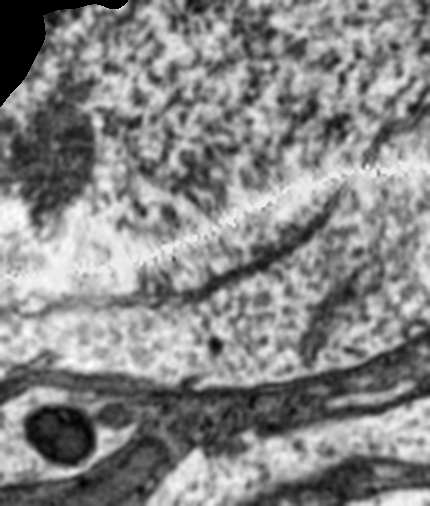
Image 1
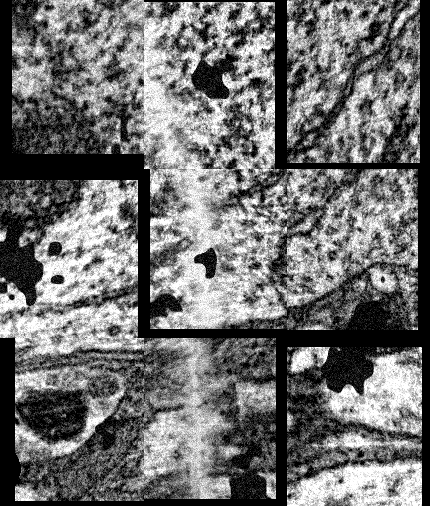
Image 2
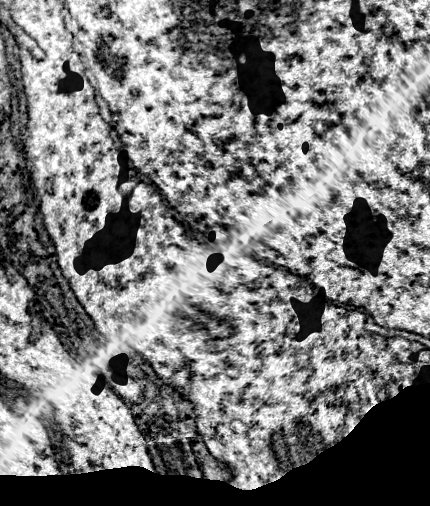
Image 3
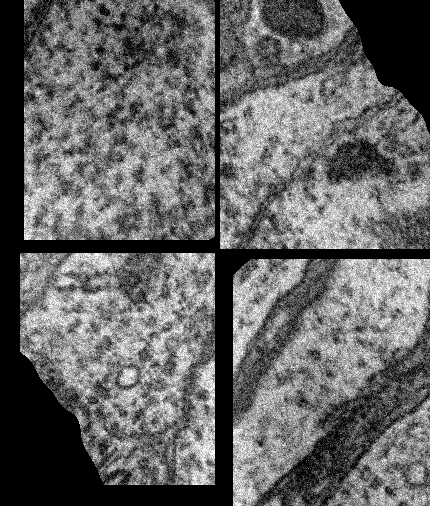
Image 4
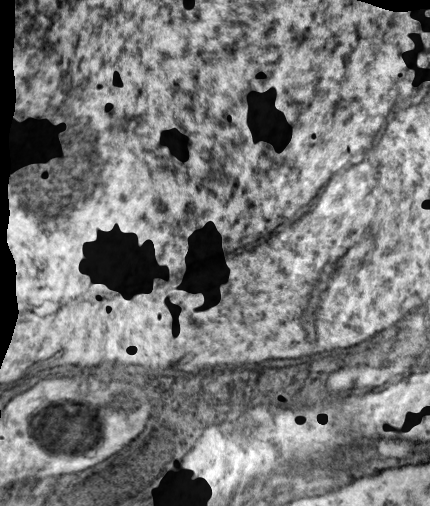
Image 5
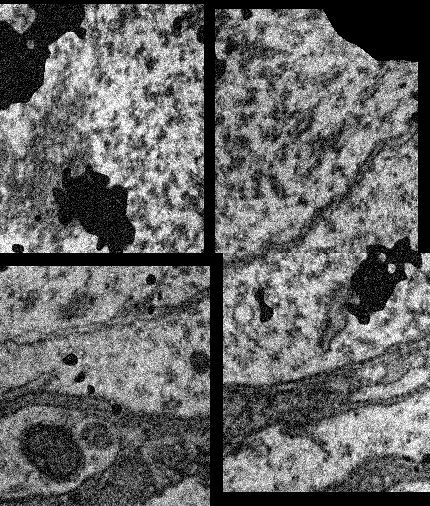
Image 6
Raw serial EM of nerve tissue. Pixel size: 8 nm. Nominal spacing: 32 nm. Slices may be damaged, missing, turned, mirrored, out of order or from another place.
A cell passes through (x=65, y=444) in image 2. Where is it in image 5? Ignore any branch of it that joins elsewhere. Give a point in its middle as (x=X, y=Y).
(x=52, y=428)

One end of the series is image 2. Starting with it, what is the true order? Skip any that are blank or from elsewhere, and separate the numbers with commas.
2, 5, 1, 6, 3, 4

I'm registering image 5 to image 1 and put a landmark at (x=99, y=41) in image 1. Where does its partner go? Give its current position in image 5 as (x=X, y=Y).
(x=92, y=35)

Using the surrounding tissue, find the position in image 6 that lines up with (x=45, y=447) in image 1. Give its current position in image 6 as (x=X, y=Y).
(x=39, y=460)

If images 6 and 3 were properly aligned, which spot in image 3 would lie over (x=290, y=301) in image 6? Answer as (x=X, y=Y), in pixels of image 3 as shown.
(x=148, y=272)

